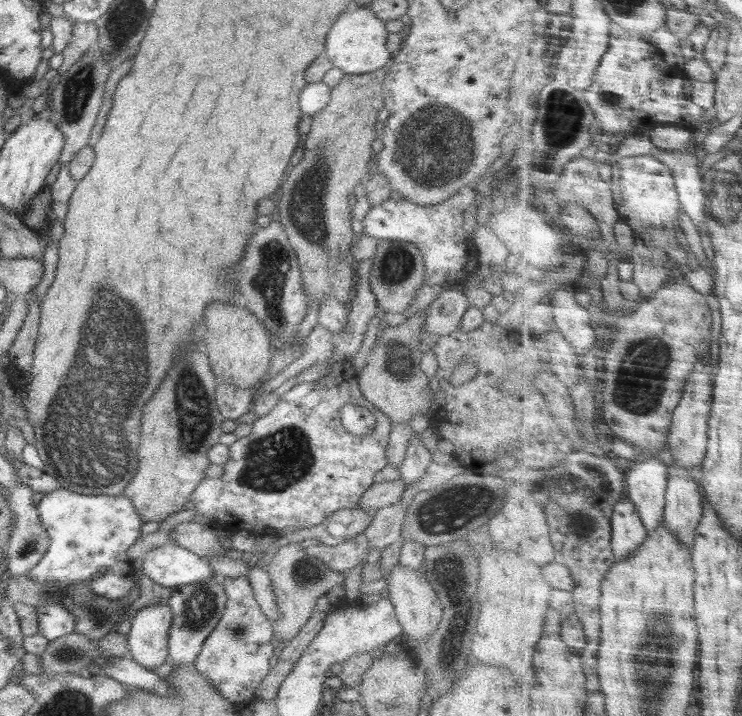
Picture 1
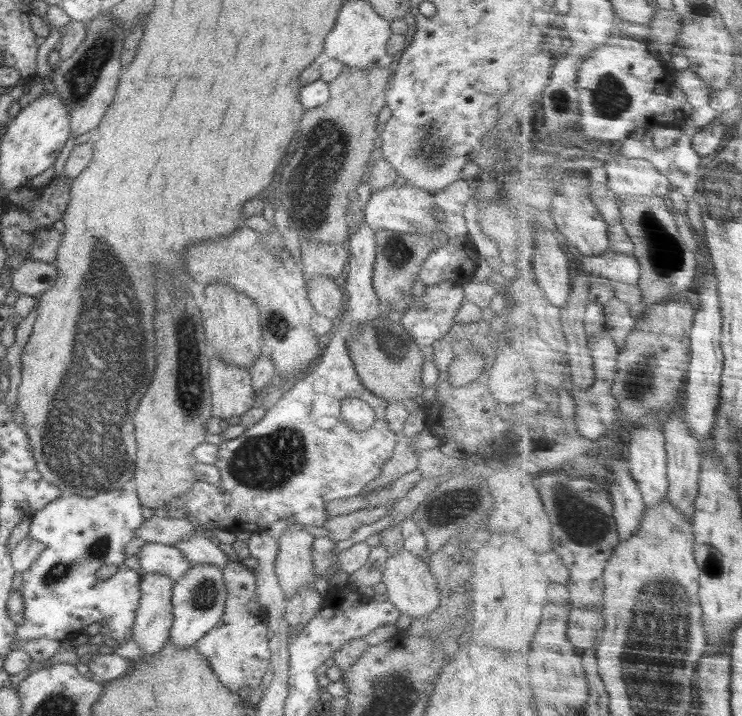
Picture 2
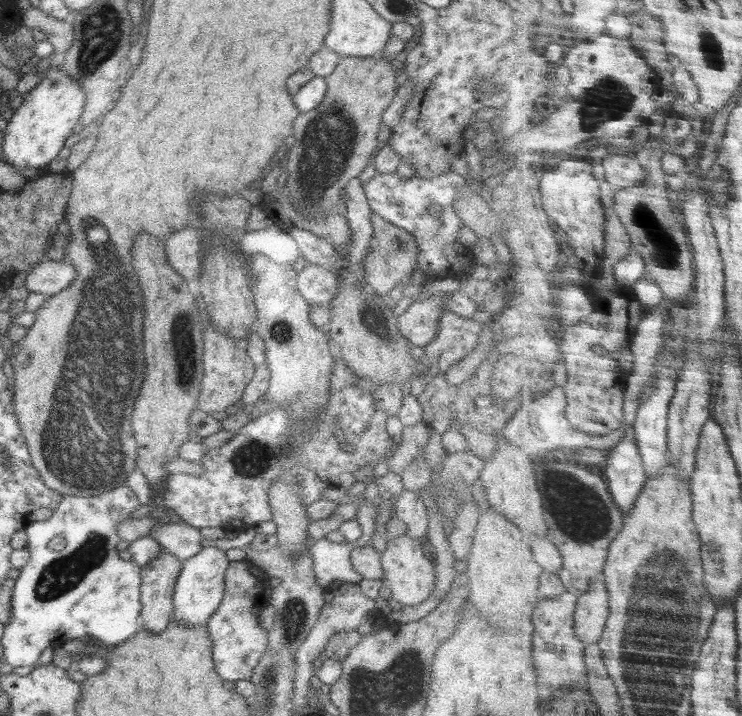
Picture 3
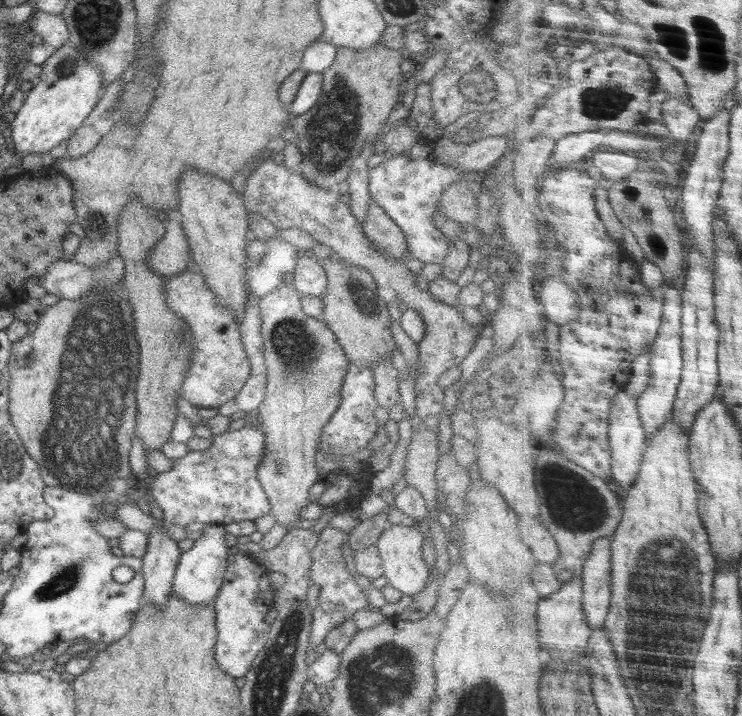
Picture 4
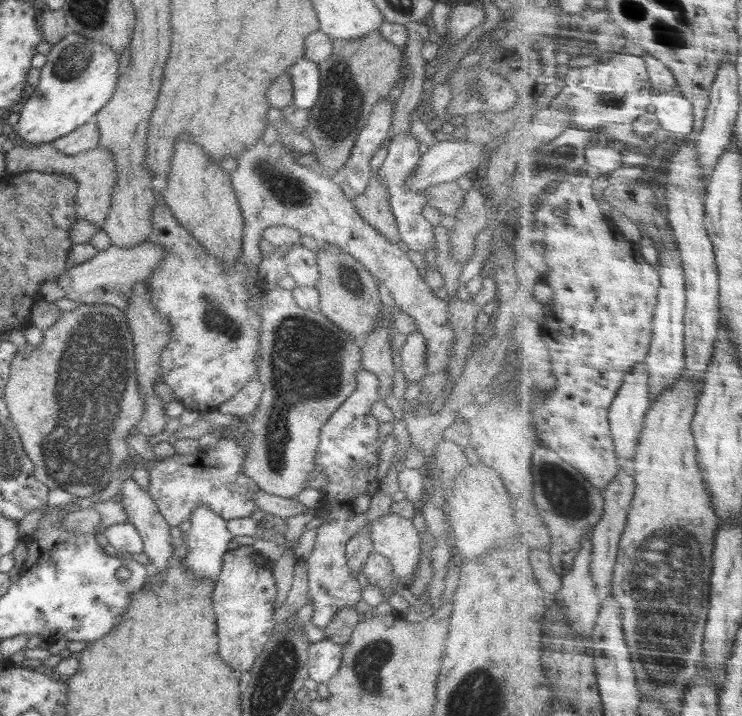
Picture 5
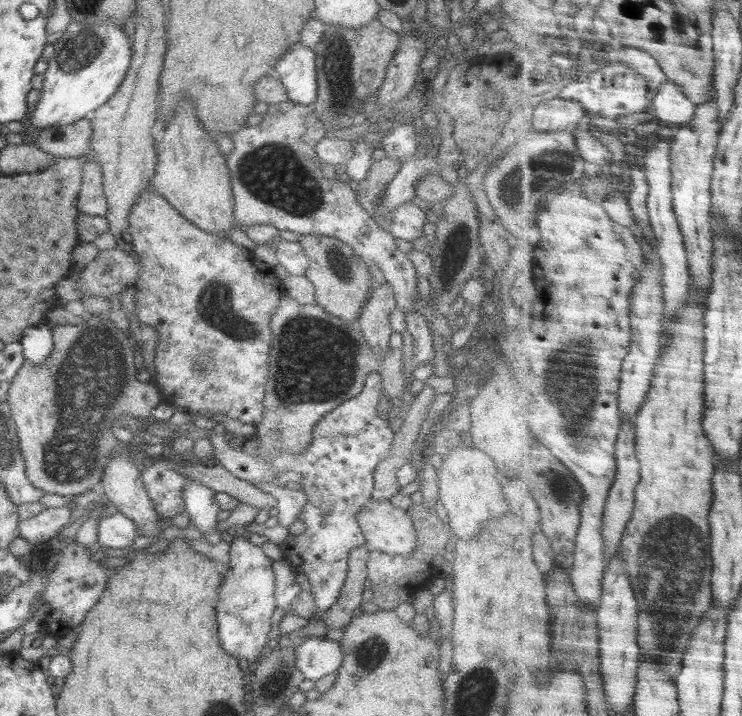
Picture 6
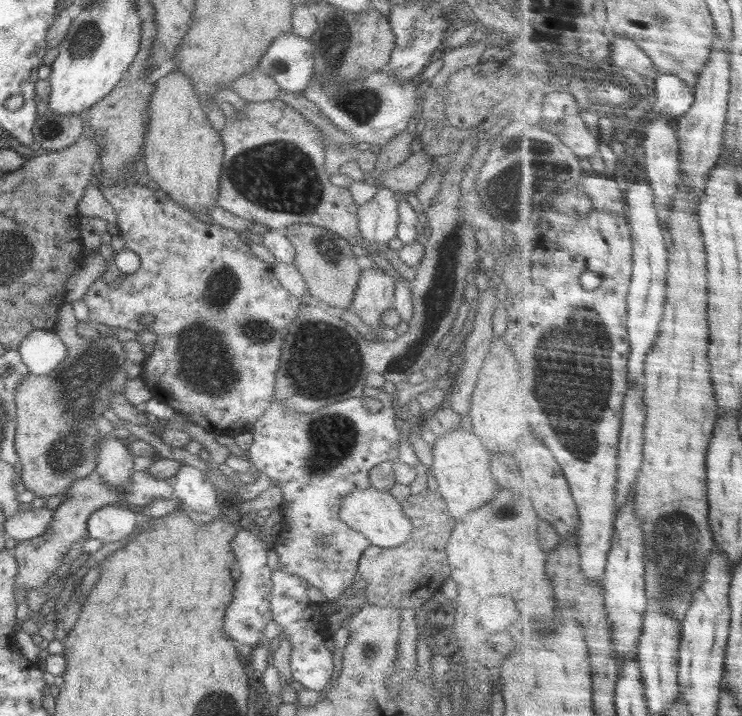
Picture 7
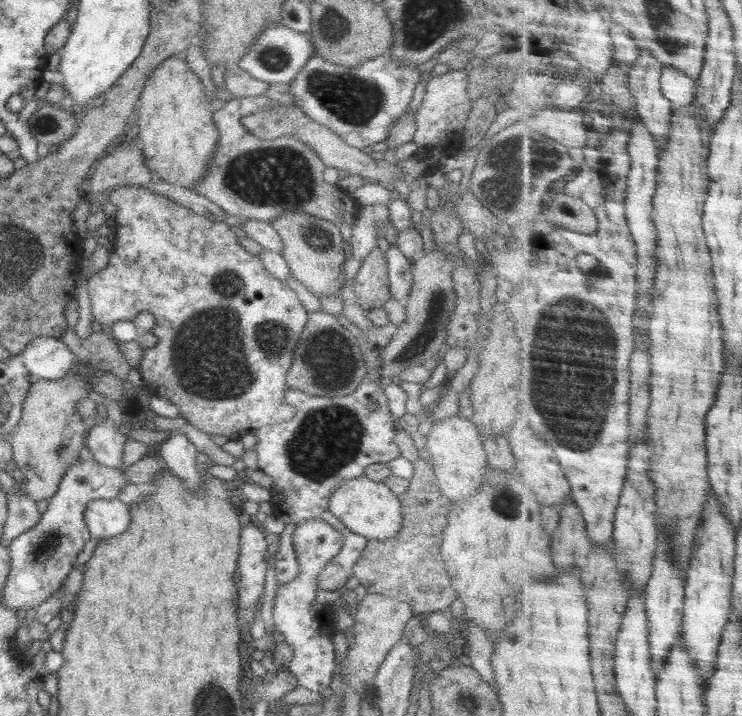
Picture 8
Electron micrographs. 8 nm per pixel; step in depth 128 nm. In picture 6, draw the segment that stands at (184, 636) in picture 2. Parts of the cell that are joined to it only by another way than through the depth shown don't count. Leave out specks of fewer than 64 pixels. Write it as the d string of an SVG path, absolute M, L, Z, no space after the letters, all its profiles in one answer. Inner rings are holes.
M193 479L186 482L182 498L189 521L204 534L206 542L214 545L222 542L222 531L218 530L220 508L214 500L214 491Z

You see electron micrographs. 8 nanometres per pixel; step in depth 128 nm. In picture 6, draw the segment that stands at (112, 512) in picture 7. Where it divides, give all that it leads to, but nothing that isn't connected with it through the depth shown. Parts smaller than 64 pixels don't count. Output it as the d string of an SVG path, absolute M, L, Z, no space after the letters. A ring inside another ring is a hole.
M116 512L116 514L112 514L112 516L104 516L104 518L98 522L98 541L103 544L103 548L136 548L142 544L141 541L137 540L139 538L136 537L136 529L136 524L134 524L130 518L126 518L122 512Z

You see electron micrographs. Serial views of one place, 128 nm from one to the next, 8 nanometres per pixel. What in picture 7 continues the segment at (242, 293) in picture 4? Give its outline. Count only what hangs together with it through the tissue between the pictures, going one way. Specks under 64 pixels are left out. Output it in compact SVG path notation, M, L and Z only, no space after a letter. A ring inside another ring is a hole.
M176 68L164 77L154 82L154 92L151 95L150 110L148 114L148 126L146 126L146 136L144 136L144 148L142 148L144 166L147 178L152 180L158 189L164 191L170 200L180 204L186 211L192 214L206 214L210 208L217 206L218 196L220 196L220 174L223 172L224 143L219 132L216 132L206 120L200 102L188 82L186 76L178 74Z

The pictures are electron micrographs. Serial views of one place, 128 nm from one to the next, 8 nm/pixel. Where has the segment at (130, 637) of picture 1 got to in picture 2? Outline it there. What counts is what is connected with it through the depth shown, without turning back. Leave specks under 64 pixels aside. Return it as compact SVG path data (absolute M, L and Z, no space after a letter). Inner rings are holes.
M143 572L141 574L141 596L137 616L134 619L133 640L139 646L143 654L156 656L162 646L169 640L172 626L172 587L174 581L167 578L163 572Z

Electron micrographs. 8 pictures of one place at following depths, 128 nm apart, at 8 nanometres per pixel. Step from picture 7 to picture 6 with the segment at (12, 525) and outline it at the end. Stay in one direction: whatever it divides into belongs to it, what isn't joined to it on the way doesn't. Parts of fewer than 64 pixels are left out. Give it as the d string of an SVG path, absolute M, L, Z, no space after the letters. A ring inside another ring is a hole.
M70 507L46 508L38 515L18 524L18 536L32 546L56 538L64 528L72 524Z

